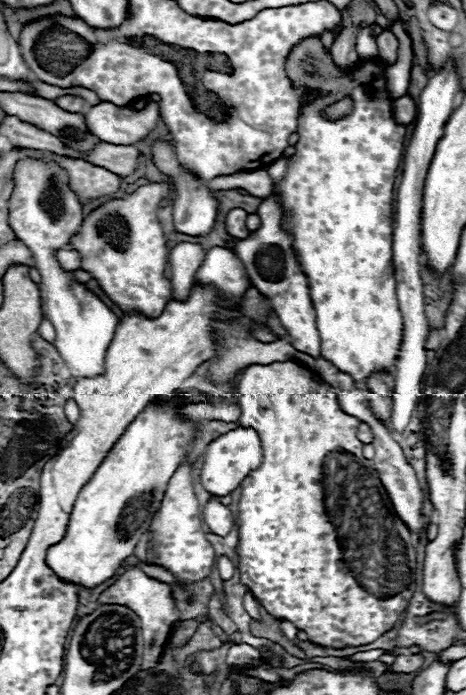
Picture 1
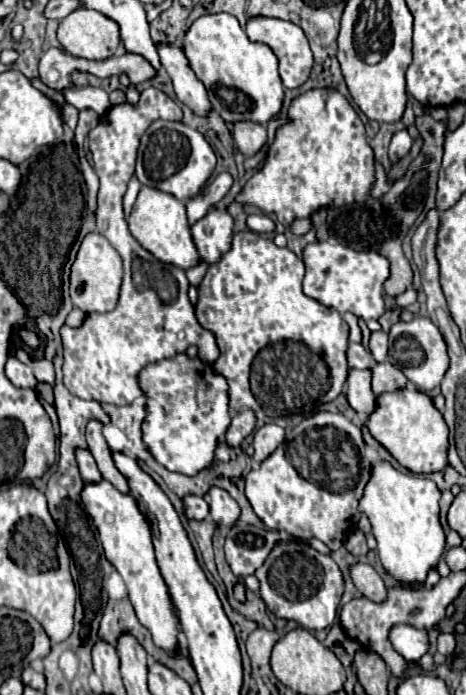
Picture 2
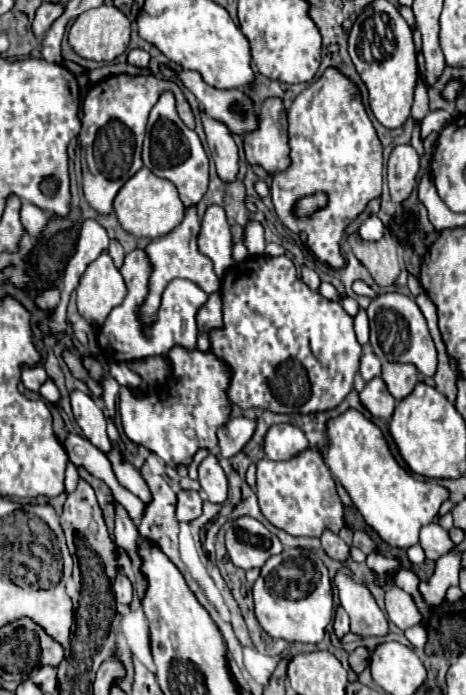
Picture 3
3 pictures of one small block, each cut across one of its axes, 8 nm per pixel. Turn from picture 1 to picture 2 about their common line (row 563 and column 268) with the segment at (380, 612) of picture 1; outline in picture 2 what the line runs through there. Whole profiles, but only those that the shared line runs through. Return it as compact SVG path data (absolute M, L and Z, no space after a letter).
M250 230L236 232L232 236L232 248L220 258L220 262L208 266L208 272L198 286L196 318L216 336L220 358L214 362L214 368L228 380L230 408L252 408L270 418L310 414L318 404L324 400L330 402L342 392L348 376L348 324L344 332L344 318L334 308L308 298L302 292L302 278L302 258Z

